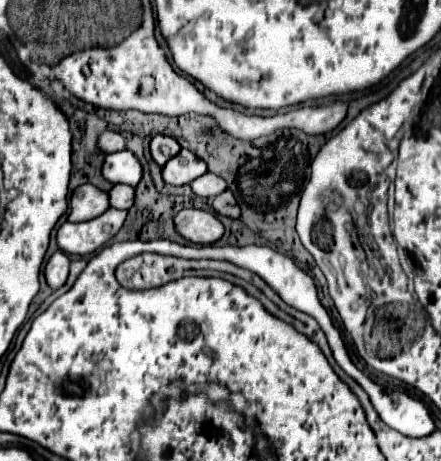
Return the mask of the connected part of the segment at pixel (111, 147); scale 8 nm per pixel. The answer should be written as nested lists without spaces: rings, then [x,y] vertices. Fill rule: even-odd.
[[[106,130],[98,138],[98,148],[104,152],[120,152],[122,148],[126,148],[126,138],[122,132]]]

